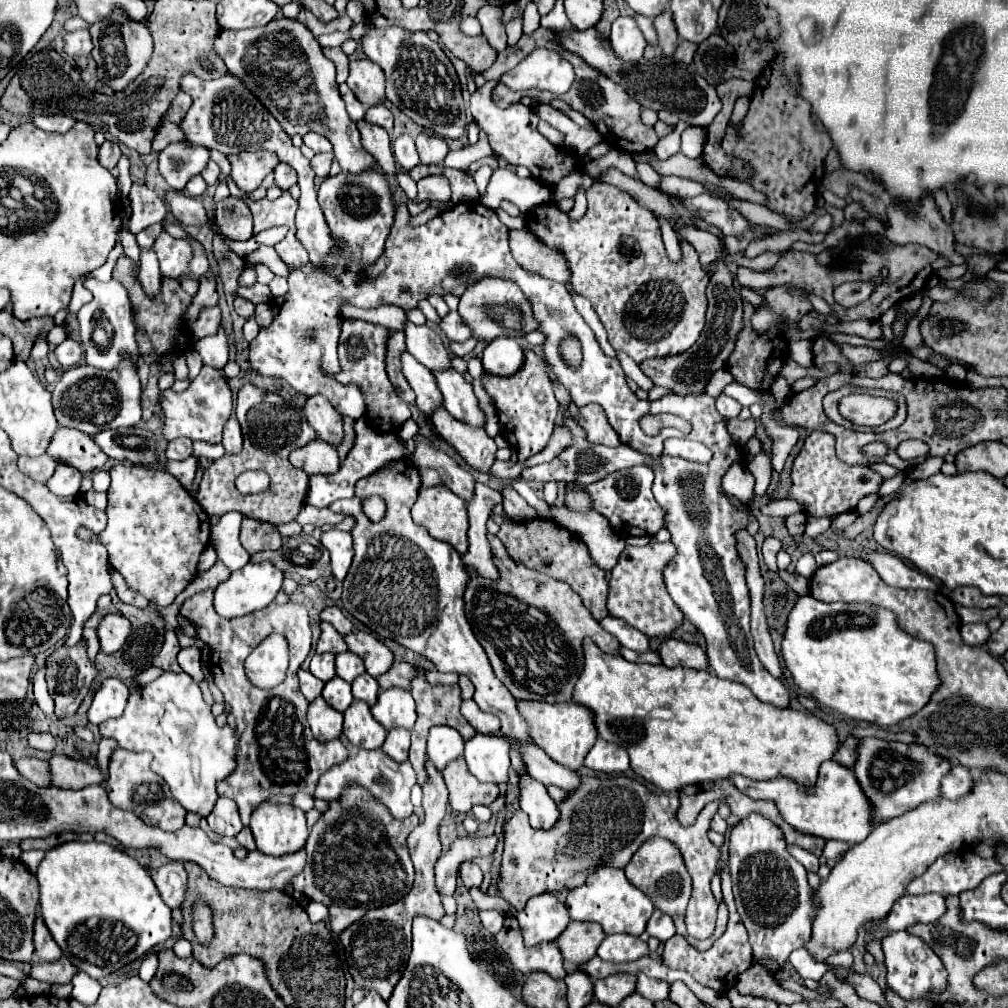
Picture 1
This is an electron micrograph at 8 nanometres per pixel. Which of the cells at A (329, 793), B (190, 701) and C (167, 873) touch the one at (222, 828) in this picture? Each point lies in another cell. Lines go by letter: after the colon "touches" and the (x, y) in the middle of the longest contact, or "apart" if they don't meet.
A: apart
B: touches (213, 807)
C: apart

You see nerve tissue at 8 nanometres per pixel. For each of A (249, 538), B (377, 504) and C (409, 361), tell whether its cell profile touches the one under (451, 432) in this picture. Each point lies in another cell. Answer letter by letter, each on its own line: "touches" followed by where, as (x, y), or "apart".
A: apart
B: apart
C: touches (435, 407)

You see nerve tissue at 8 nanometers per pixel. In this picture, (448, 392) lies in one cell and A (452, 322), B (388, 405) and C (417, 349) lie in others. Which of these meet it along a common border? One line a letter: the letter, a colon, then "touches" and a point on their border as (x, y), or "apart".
A: apart
B: apart
C: touches (441, 370)

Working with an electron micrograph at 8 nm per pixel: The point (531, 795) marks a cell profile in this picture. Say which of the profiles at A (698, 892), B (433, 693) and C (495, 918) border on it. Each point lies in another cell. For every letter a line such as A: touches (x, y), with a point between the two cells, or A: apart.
A: touches (545, 828)
B: apart
C: apart

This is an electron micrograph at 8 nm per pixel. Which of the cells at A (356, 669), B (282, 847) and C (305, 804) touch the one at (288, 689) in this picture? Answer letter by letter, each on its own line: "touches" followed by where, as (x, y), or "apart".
A: apart
B: touches (254, 809)
C: touches (303, 792)

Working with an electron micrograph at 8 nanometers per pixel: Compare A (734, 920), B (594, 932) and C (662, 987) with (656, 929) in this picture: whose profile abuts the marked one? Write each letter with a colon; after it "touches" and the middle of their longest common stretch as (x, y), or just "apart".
A: touches (670, 937)
B: apart
C: apart

